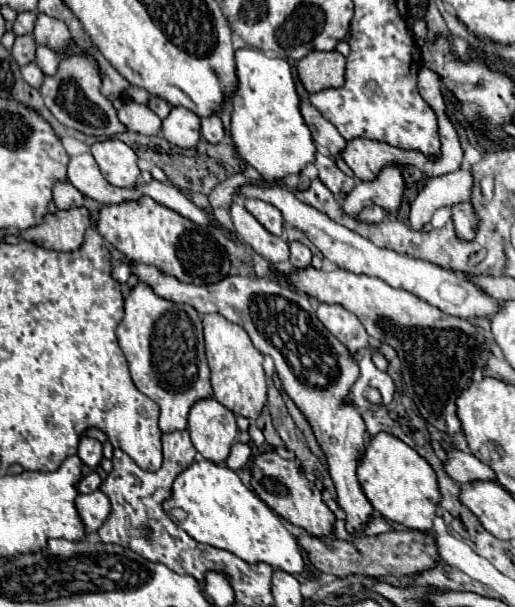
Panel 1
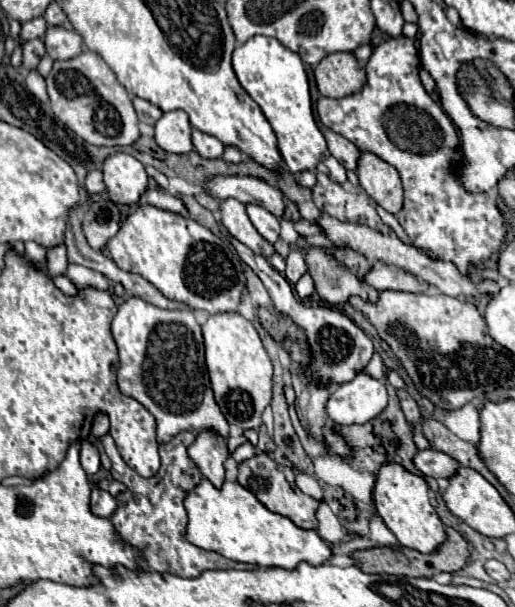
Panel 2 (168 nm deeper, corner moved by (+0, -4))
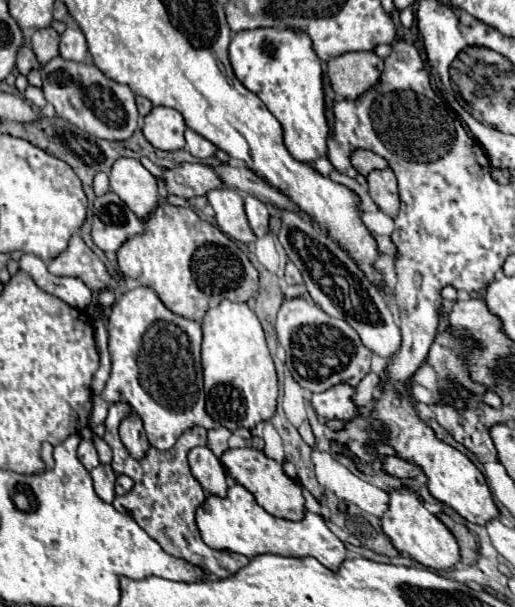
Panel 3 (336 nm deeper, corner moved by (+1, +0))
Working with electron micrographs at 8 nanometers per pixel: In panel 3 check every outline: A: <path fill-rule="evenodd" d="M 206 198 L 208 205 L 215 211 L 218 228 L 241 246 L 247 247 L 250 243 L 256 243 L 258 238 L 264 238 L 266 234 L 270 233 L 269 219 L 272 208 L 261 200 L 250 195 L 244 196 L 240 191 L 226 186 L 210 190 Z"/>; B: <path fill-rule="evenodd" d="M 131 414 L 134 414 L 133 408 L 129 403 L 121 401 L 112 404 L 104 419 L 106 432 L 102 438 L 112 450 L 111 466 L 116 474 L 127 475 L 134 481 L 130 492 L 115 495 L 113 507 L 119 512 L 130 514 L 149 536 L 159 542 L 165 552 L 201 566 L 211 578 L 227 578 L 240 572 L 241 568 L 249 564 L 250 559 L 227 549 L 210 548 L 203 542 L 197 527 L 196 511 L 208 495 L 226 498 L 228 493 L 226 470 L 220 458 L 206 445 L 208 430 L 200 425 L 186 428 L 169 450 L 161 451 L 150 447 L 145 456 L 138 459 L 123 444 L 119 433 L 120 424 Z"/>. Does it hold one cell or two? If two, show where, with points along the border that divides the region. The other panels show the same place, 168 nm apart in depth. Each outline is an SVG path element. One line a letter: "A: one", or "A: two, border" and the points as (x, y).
A: two, border (245, 196), (243, 198), (245, 218), (252, 233), (257, 238)
B: two, border (206, 445), (196, 445), (188, 453), (187, 462), (192, 477), (207, 495)

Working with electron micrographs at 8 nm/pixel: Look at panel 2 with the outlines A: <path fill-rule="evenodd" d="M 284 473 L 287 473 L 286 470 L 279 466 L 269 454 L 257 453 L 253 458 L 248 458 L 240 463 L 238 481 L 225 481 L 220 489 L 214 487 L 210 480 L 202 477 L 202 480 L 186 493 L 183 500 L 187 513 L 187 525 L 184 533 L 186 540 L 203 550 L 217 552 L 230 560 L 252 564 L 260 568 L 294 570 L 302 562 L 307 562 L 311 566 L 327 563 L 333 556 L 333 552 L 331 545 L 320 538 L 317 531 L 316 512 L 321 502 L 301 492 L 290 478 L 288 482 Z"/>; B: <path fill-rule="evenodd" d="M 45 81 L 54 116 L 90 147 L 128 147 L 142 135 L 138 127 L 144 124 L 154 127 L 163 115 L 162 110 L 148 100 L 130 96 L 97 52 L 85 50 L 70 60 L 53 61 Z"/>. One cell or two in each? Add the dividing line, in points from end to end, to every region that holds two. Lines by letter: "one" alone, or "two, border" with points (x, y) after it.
A: two, border (237, 481), (249, 489), (271, 511), (289, 517), (300, 527), (316, 529)
B: two, border (130, 96), (129, 100), (141, 124)

